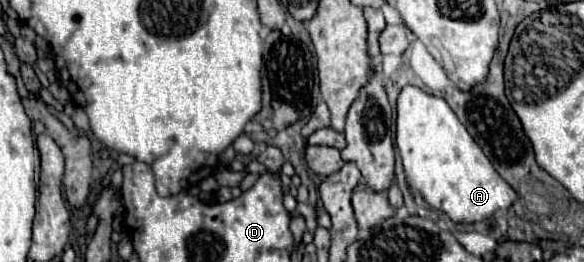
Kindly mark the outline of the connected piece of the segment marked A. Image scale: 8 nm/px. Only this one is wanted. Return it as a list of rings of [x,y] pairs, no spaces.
[[[408,85],[398,97],[396,113],[396,145],[404,163],[406,181],[410,189],[418,191],[430,207],[444,211],[454,223],[470,225],[492,217],[498,209],[508,209],[516,201],[516,191],[496,173],[496,169],[490,165],[490,159],[482,153],[478,143],[470,137],[466,127],[458,121],[454,111],[442,97],[428,95],[422,89]]]

